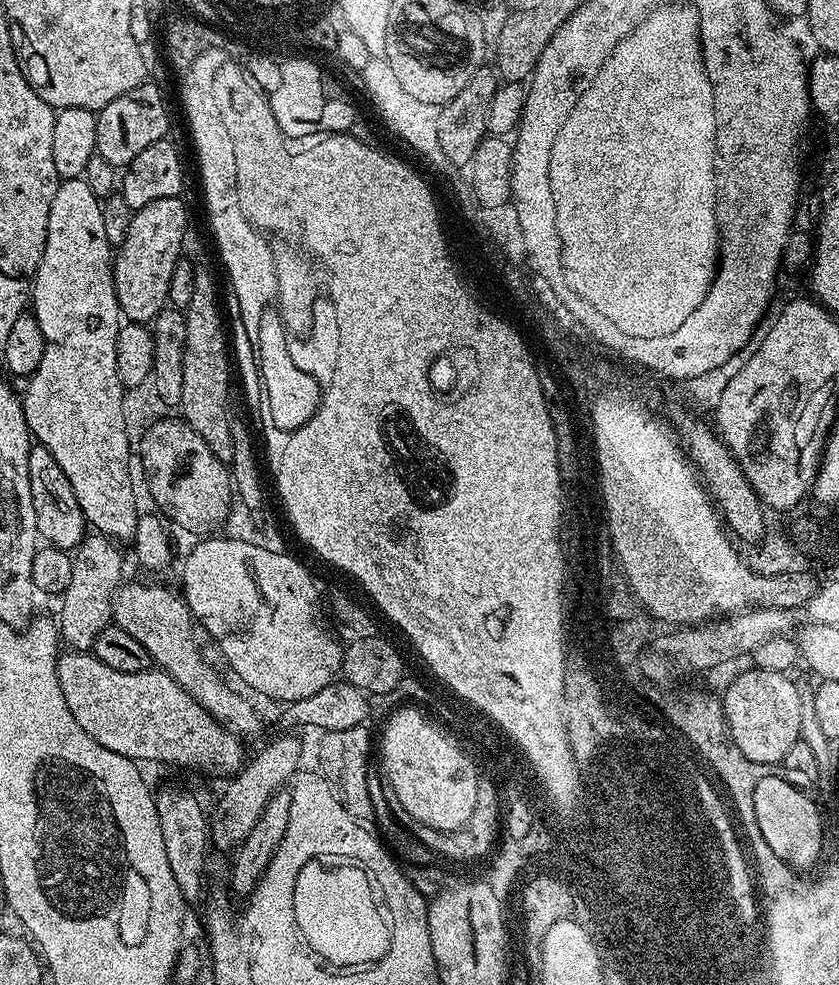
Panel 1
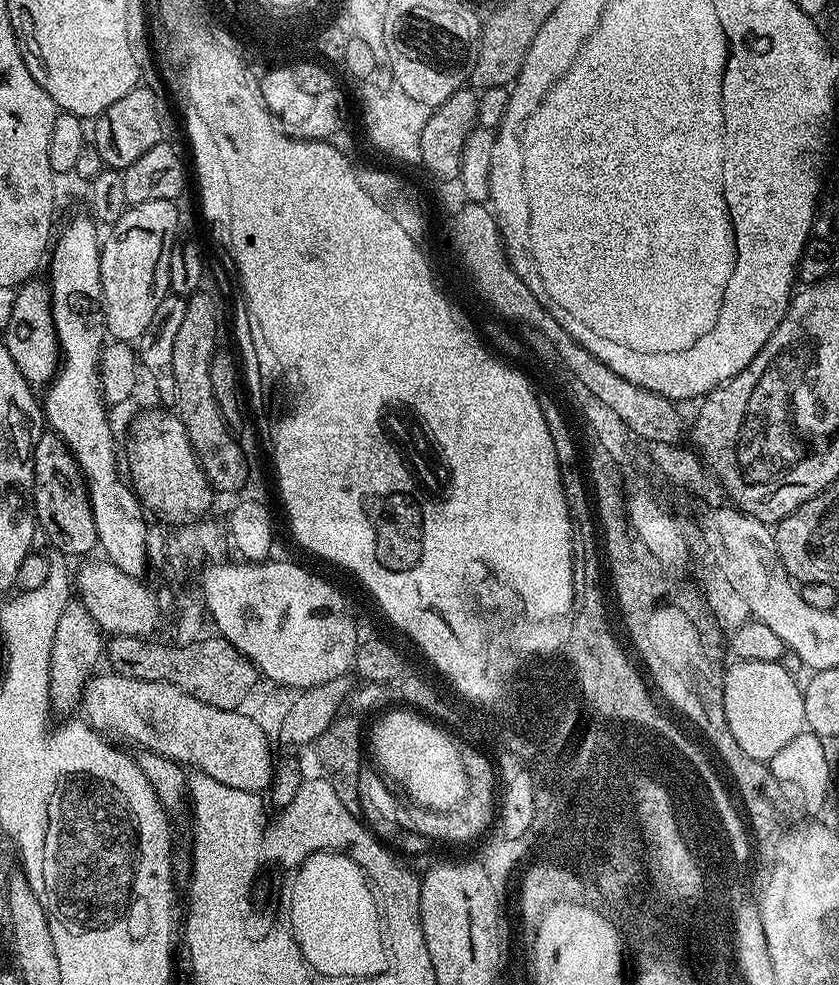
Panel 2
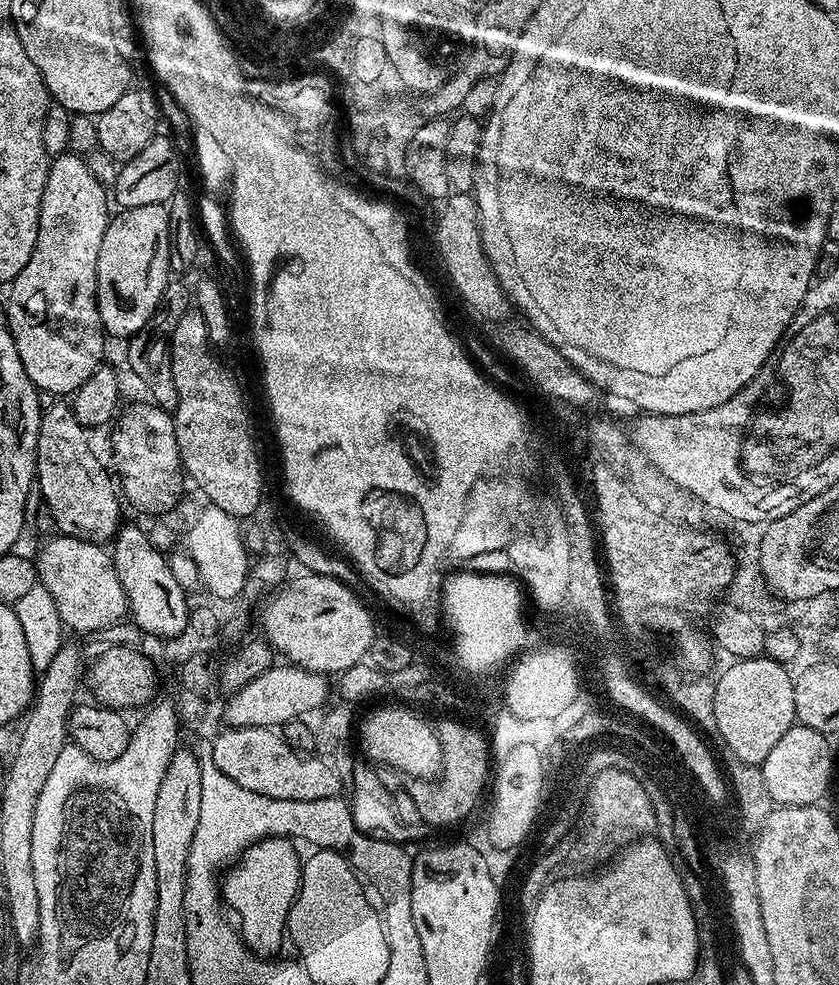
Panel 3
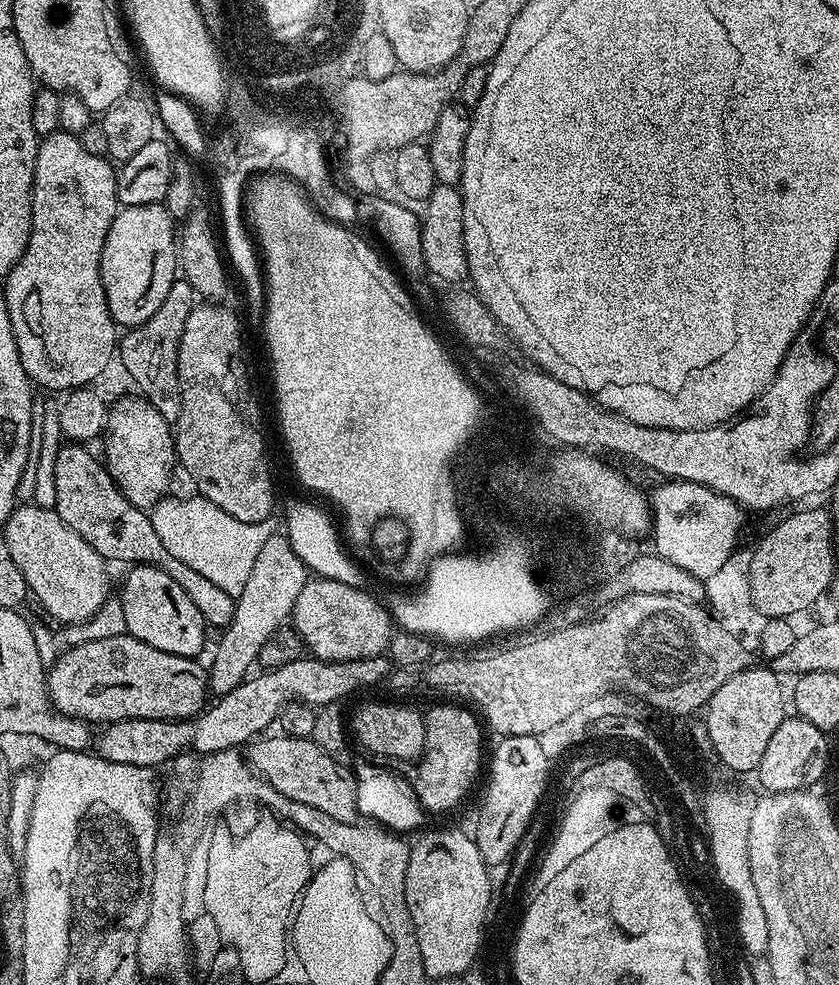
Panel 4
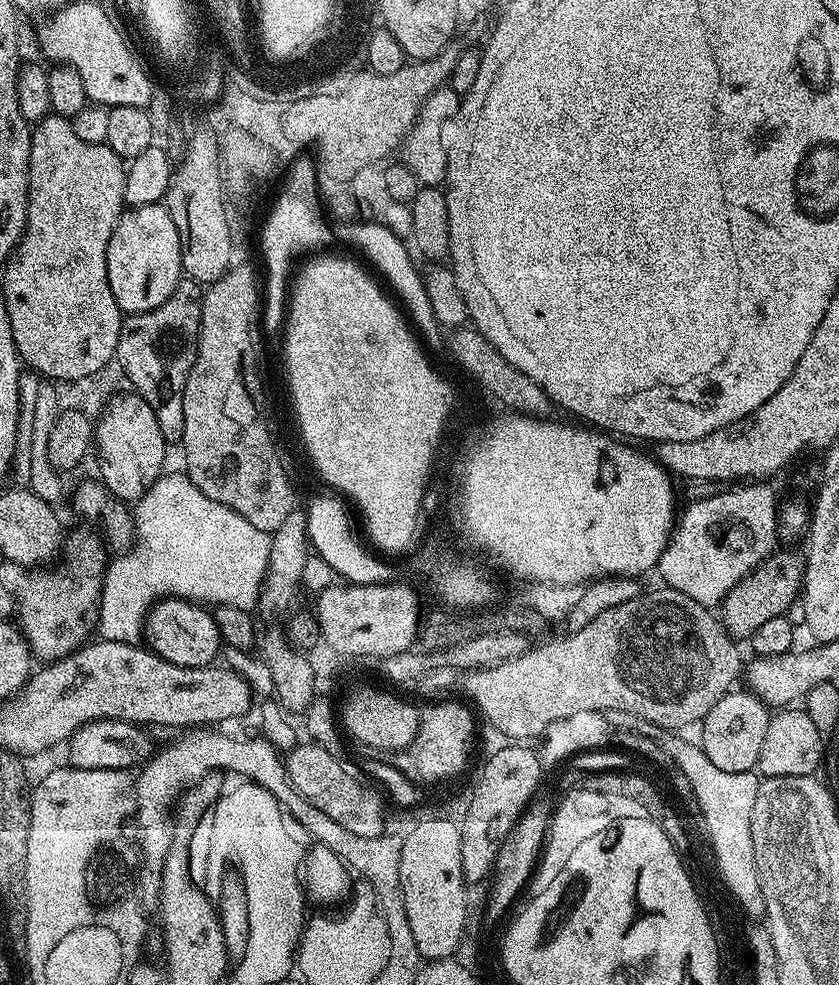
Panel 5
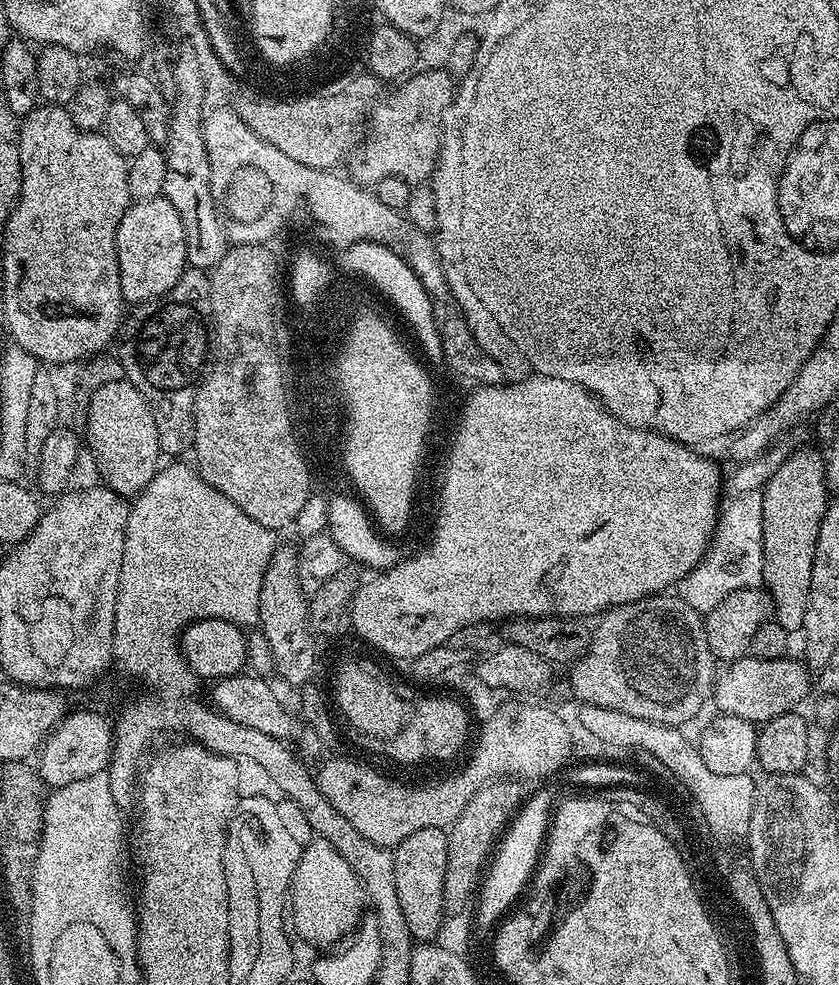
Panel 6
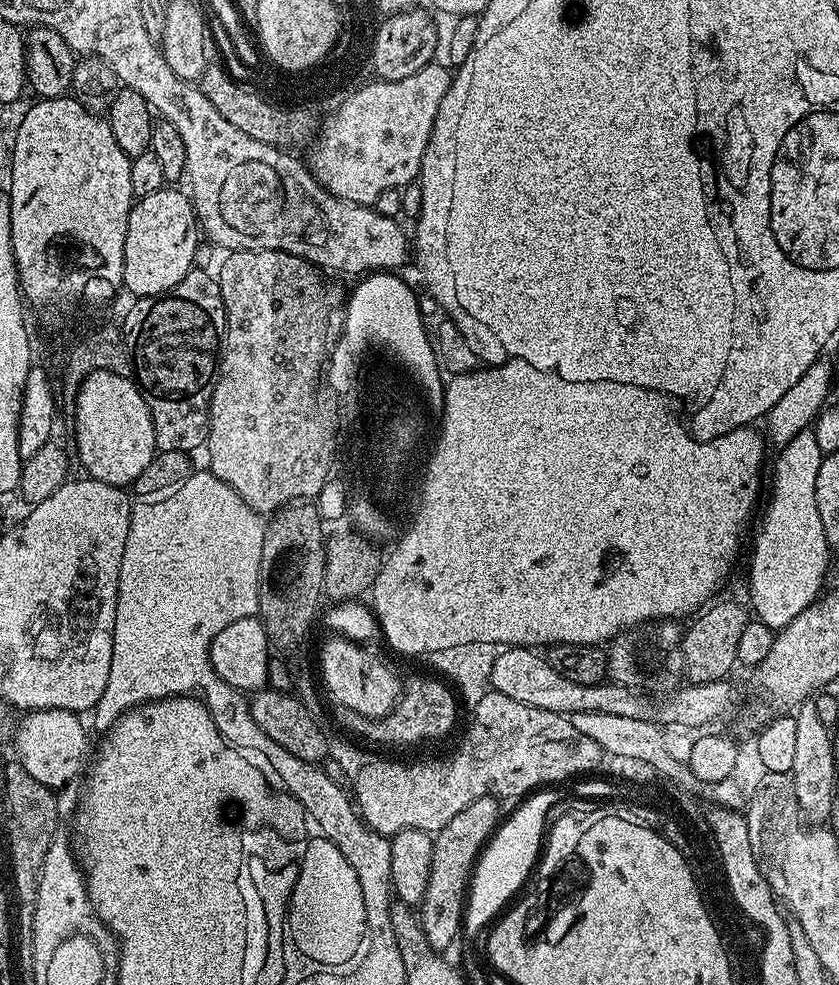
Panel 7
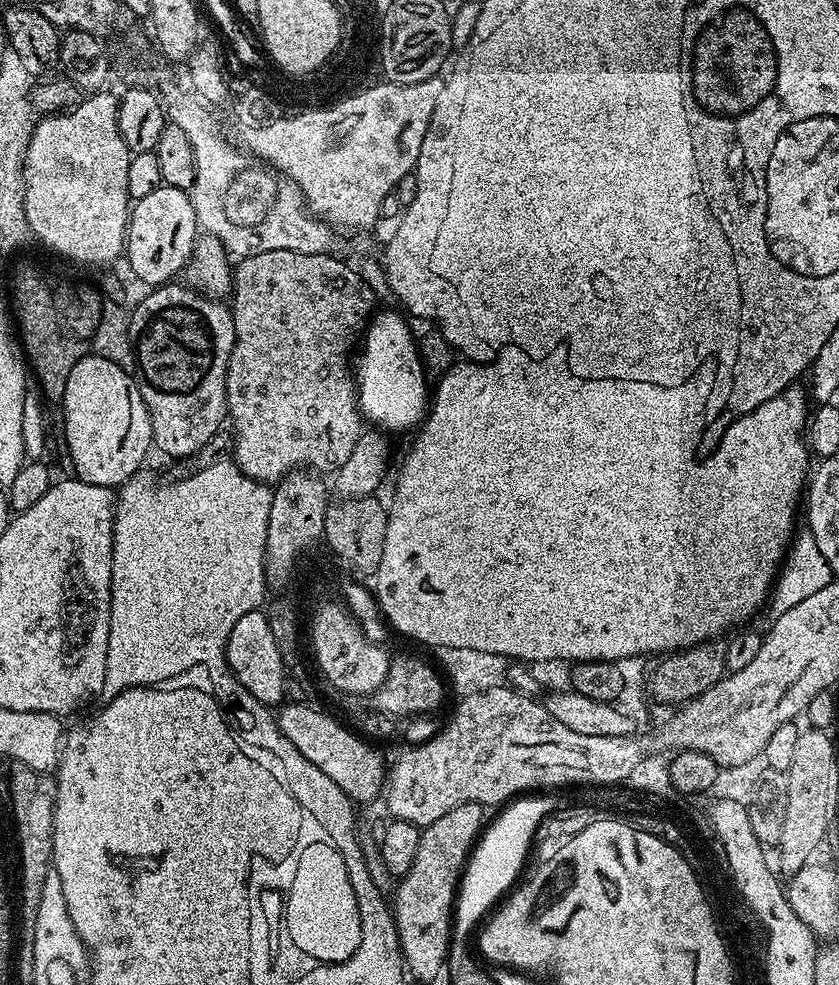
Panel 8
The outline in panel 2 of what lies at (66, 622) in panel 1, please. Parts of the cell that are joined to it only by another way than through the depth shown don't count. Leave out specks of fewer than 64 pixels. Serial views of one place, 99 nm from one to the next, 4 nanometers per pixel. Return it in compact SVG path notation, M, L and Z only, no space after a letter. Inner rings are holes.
M70 602L66 610L62 610L58 618L58 626L54 630L54 646L50 646L50 676L48 682L48 698L52 702L52 712L72 712L77 711L84 695L84 687L92 679L97 671L96 663L101 663L102 653L106 648L106 640L100 631L100 627L90 618L86 606L79 602Z

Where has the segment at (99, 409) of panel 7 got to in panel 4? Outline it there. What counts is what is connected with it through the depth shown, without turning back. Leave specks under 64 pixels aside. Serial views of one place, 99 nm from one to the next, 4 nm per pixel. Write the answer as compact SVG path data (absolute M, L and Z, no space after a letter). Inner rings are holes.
M125 395L111 401L103 440L102 463L118 490L138 508L155 508L159 500L165 499L167 492L164 491L172 484L172 471L178 468L173 425L143 396Z

